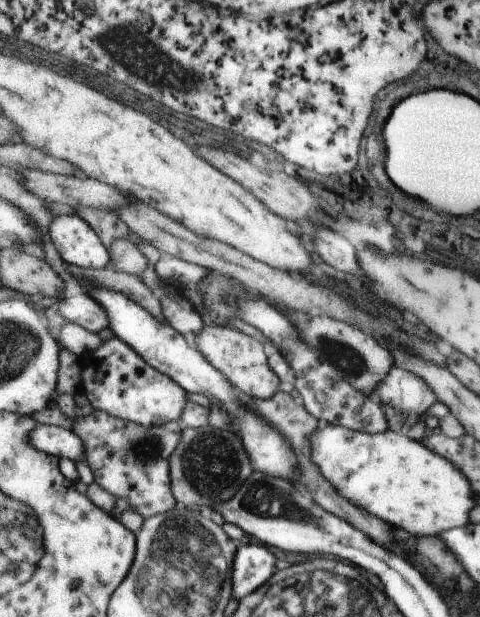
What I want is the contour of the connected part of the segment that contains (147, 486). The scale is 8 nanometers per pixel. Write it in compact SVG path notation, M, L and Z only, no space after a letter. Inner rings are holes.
M94 409L90 415L79 417L73 429L83 438L88 464L105 490L118 498L129 498L132 508L146 519L171 512L180 505L173 488L171 456L182 444L186 429L182 422L148 427Z

